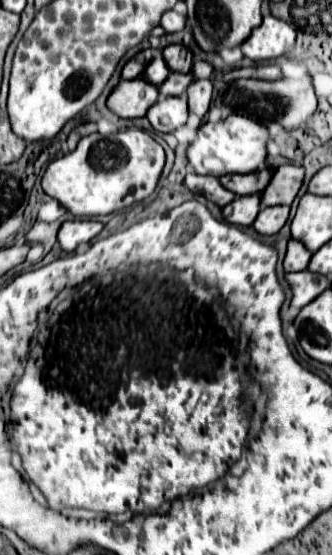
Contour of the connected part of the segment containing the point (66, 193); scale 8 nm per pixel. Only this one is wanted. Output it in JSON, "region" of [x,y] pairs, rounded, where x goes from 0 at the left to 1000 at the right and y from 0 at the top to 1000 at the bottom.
{"region":[[[422,231],[331,245],[271,241],[235,256],[229,270],[151,292],[127,321],[127,342],[223,389],[307,389],[446,357],[488,303],[494,267]]]}

